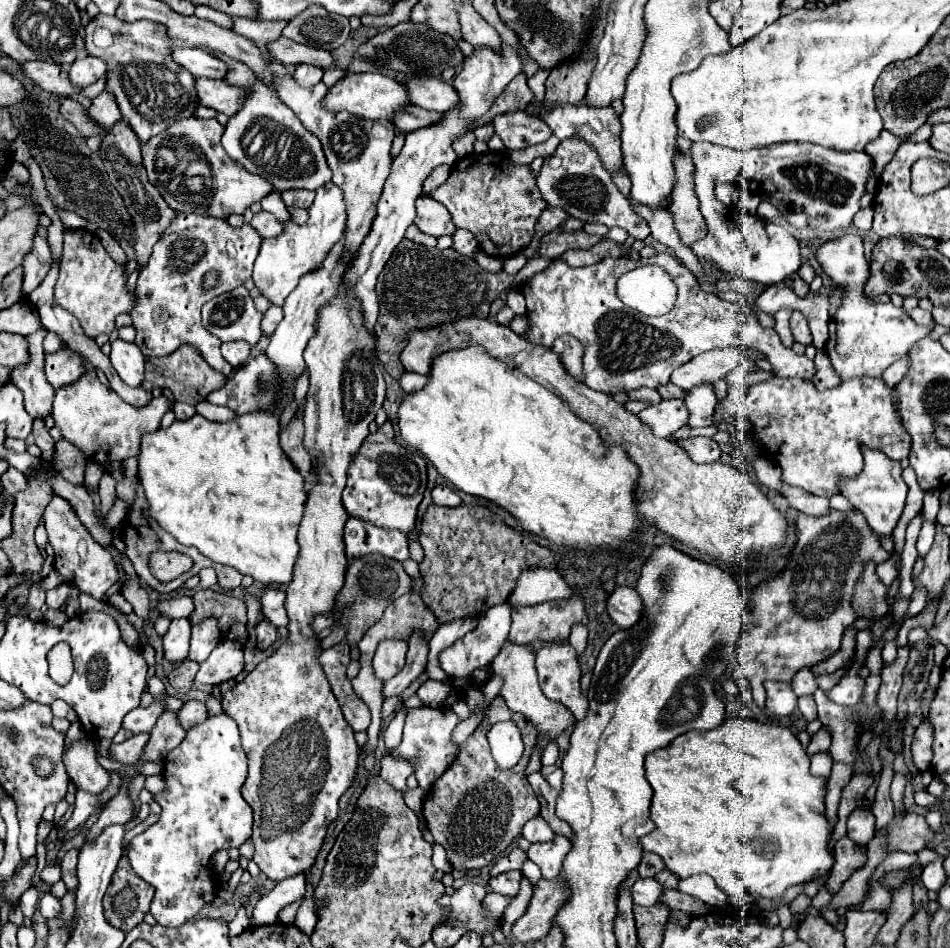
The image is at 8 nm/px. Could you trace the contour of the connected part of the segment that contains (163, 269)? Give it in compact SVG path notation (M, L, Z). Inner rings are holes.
M179 214L179 220L175 220L175 224L161 234L159 242L153 246L149 262L139 272L137 304L131 310L131 318L137 330L135 344L141 352L145 356L169 356L187 344L195 348L211 368L229 376L233 368L219 352L221 340L203 328L201 306L251 278L261 242L263 238L249 224L243 224L243 228L231 228L227 220L199 214ZM207 272L217 274L217 284L211 290L201 290L201 282Z

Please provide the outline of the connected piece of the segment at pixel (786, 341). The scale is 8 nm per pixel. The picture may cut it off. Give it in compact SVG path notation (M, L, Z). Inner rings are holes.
M785 308L785 310L779 310L777 314L775 314L775 332L779 334L779 338L781 338L781 342L783 342L783 346L787 346L787 348L791 348L793 346L793 334L791 334L791 330L789 330L789 318L791 318L791 308Z

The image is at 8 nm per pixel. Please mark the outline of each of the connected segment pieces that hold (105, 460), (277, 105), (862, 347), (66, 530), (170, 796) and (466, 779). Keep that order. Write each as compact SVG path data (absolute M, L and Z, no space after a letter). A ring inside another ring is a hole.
M89 370L79 378L79 382L59 388L53 402L53 418L63 438L75 444L93 462L107 466L113 460L125 460L129 456L139 456L139 444L143 434L155 432L161 424L163 414L169 410L165 396L153 398L143 408L133 408L123 402L113 390L99 382L95 370Z
M227 60L231 64L231 76L225 80L229 84L241 84L243 88L253 88L253 92L243 100L243 108L237 116L229 118L223 134L223 148L235 160L241 162L251 174L263 176L277 190L317 190L331 180L331 170L323 160L323 150L317 136L311 136L301 124L301 120L287 108L271 88L263 88L243 64Z
M845 236L823 244L817 250L817 260L823 272L843 288L843 302L829 320L829 340L825 344L827 356L841 380L851 376L881 376L887 366L907 356L915 340L931 334L933 326L915 324L903 308L897 308L891 302L873 302L865 296L863 286L869 278L869 264L863 256L863 240L859 236Z
M55 494L51 498L51 502L45 508L43 518L45 518L49 542L55 548L55 570L59 570L63 576L73 576L73 584L81 592L87 592L93 598L101 600L103 594L119 580L117 564L111 558L111 554L93 540L93 536L87 532L87 528L83 528L81 520L73 512L71 504L67 504L67 500L63 500L61 496Z
M225 712L207 718L203 724L187 730L185 740L167 754L163 770L165 790L157 792L153 798L161 806L159 820L149 826L143 834L135 836L127 846L127 858L137 876L155 888L151 902L151 916L161 926L179 926L191 920L199 910L209 906L217 896L217 884L213 884L213 874L209 860L217 850L239 848L251 838L253 812L241 796L241 788L247 780L247 756L241 748L239 730L235 720Z
M497 696L487 712L487 718L467 738L467 742L459 746L459 754L453 764L449 764L443 776L439 776L439 780L427 792L423 804L425 824L433 834L435 844L441 844L445 848L447 860L455 870L489 866L513 844L513 840L521 834L523 824L539 816L539 802L535 800L535 792L531 792L531 786L525 780L525 768L535 738L535 726L529 724L523 716L511 712L503 704L503 698ZM499 720L515 722L525 744L521 762L507 772L499 772L499 768L495 768L487 744L487 732Z

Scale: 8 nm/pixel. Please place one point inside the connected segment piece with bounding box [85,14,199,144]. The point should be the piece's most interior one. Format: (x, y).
(153, 92)

